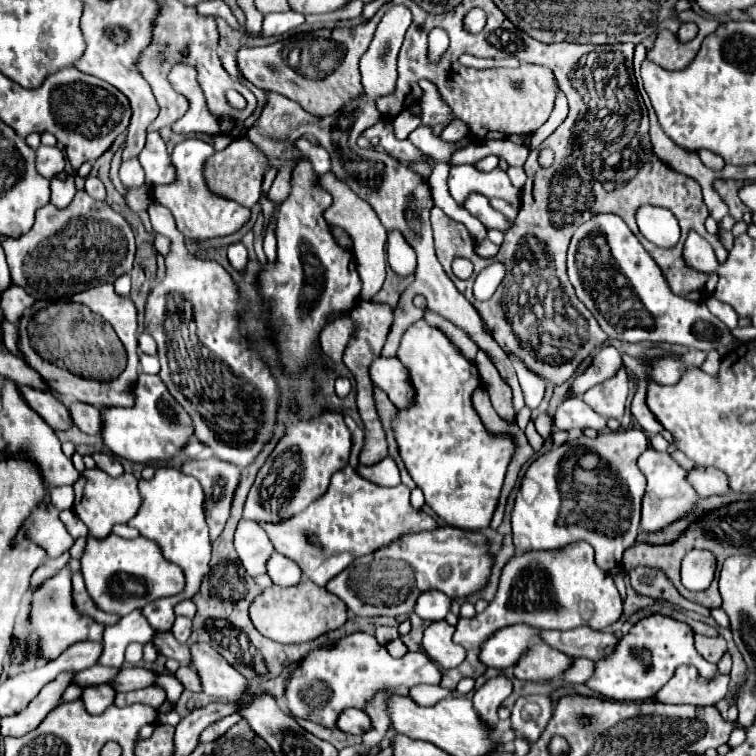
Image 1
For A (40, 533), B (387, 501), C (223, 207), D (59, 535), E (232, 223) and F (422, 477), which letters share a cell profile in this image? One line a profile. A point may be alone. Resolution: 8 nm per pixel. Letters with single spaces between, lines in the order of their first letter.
A D
B
C E
F

